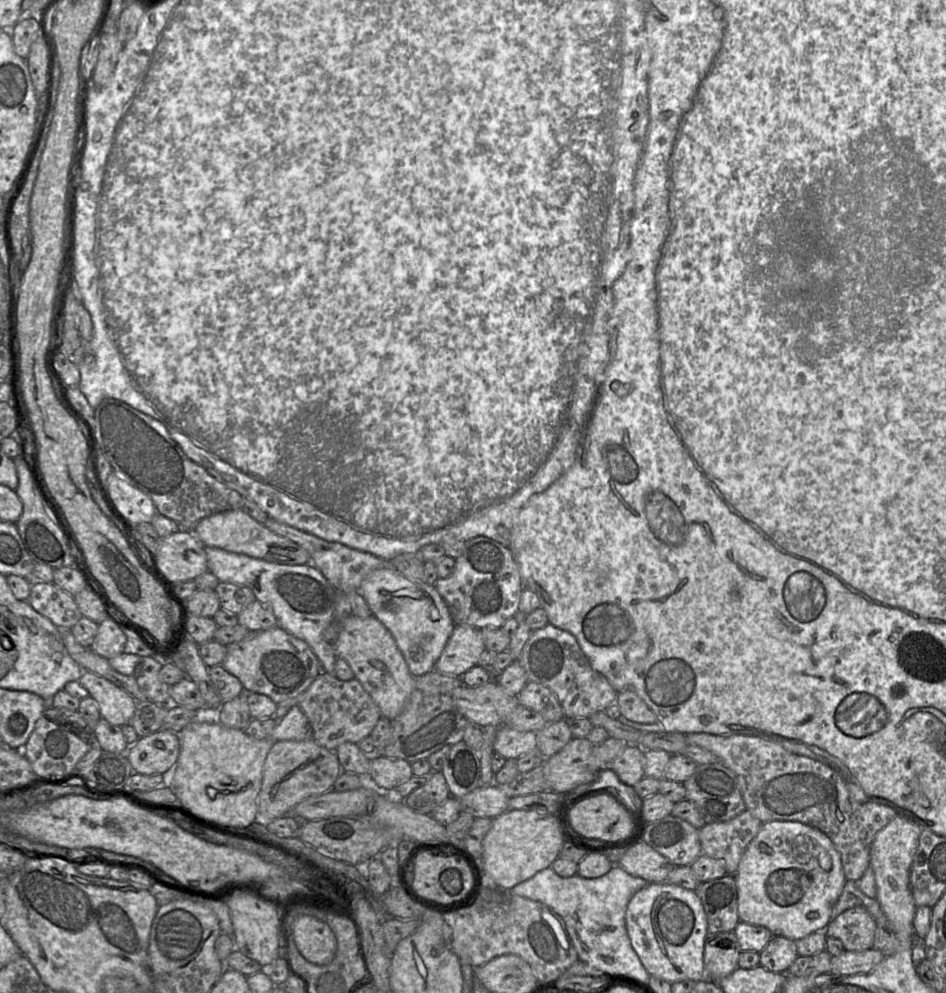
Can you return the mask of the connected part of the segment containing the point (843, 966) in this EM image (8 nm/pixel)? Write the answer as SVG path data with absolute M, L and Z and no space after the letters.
M870 948L863 951L844 950L839 955L832 955L831 970L829 973L836 975L853 975L870 972L879 964L885 955L875 949Z

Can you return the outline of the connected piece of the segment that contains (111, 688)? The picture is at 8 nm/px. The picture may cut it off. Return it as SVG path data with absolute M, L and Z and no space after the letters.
M83 671L79 682L96 701L102 718L120 727L130 724L136 700L129 693L91 671Z

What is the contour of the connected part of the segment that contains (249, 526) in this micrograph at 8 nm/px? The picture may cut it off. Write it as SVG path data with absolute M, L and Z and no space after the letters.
M242 509L228 510L205 517L196 524L193 533L205 547L216 547L279 564L310 563L310 555L307 550L269 530Z

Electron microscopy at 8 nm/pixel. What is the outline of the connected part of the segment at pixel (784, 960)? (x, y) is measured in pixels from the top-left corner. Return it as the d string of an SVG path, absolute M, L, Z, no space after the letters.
M774 935L759 954L759 965L778 973L786 973L799 955L794 940Z

